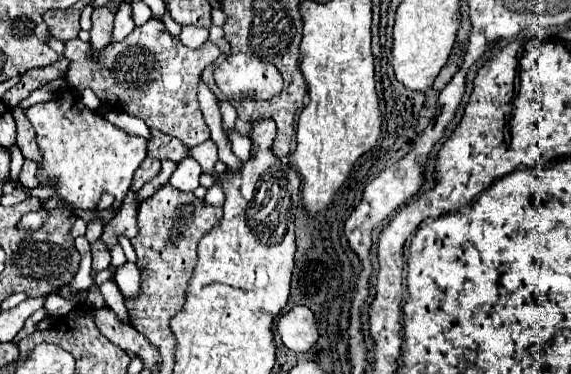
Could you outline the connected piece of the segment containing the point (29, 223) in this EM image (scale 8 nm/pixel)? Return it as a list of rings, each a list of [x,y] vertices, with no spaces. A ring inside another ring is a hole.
[[[41,207],[41,209],[35,211],[35,213],[27,213],[27,215],[23,215],[19,227],[23,227],[23,229],[35,229],[35,231],[37,231],[37,227],[43,225],[43,219],[47,219],[47,215],[49,215],[49,209]]]

